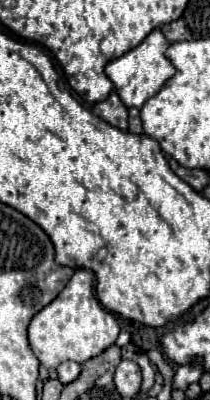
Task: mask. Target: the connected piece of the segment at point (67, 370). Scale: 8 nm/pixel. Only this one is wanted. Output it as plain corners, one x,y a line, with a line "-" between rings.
65,361
65,363
61,363
61,365
57,367
57,379
59,379
61,383
71,383
73,379
77,379
79,371
81,371
81,365
79,365
79,363

